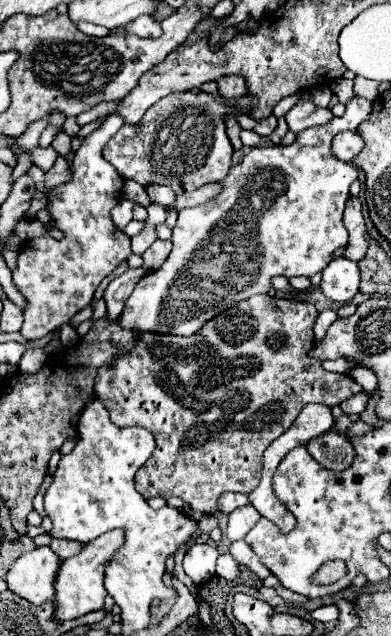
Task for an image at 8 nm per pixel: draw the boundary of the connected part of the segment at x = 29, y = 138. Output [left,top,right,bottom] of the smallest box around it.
[17,118,45,148]

